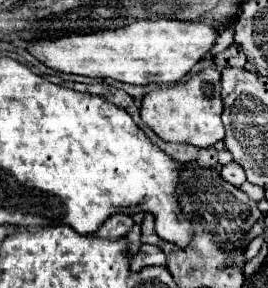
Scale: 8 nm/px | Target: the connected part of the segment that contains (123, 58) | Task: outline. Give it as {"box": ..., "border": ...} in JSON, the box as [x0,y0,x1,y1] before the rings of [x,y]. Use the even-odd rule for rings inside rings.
{"box":[26,20,218,84],"border":[[[136,20],[116,30],[102,30],[94,34],[64,36],[58,40],[36,40],[26,50],[44,66],[90,78],[112,78],[126,84],[174,84],[182,80],[192,66],[208,54],[216,42],[218,32],[202,22],[178,20]]]}

